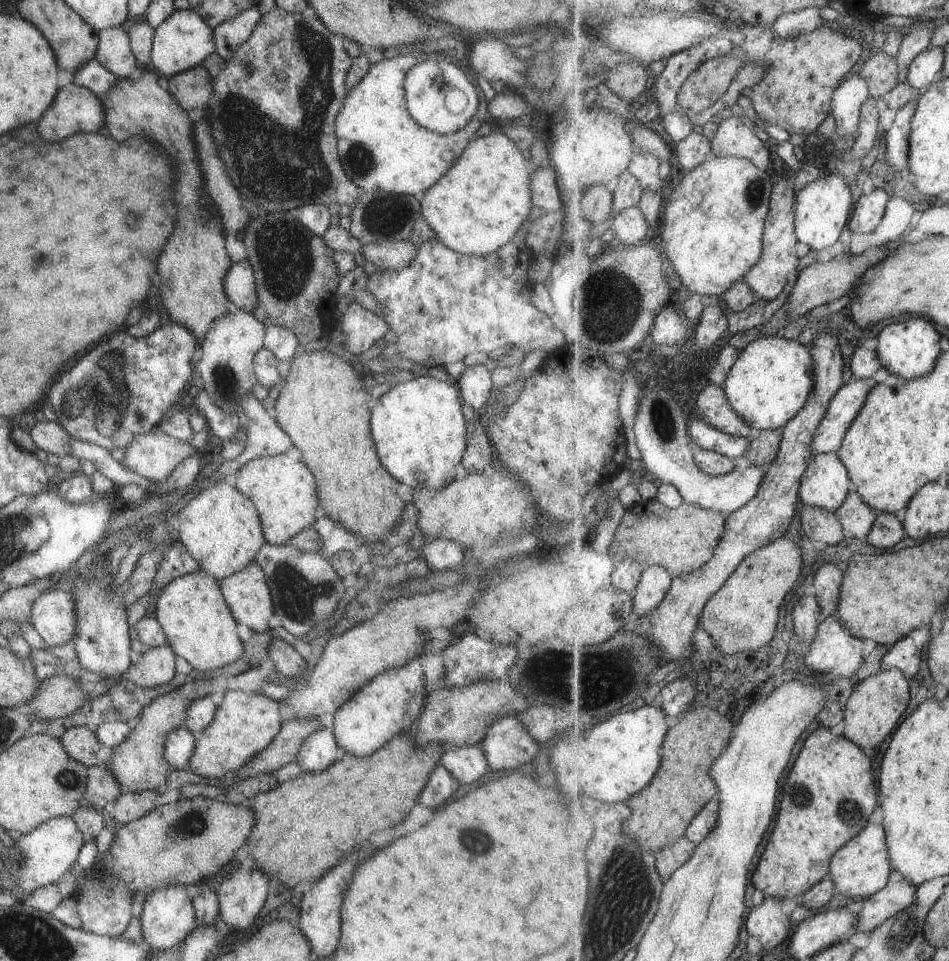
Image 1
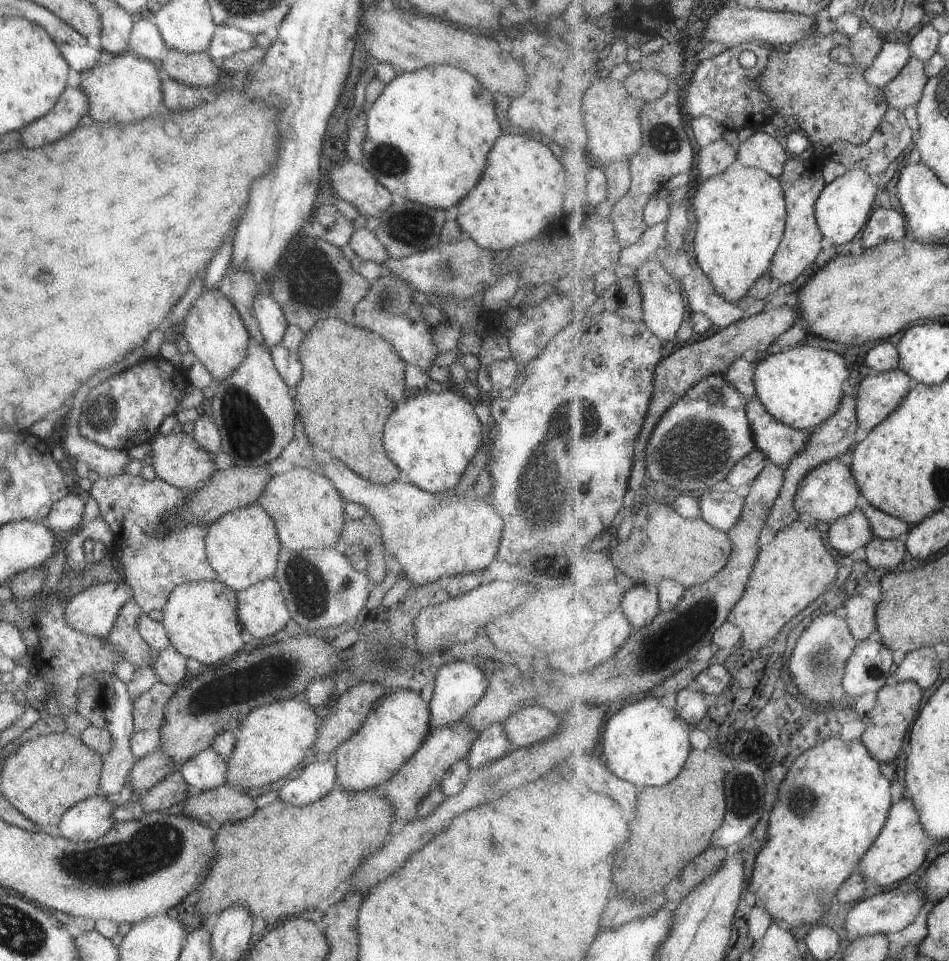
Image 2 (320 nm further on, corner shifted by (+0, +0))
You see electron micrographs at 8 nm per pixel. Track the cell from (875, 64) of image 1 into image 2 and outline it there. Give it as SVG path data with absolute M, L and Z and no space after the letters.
M913 57L899 76L885 86L890 108L905 110L921 102L930 79L926 73L926 64L925 61Z

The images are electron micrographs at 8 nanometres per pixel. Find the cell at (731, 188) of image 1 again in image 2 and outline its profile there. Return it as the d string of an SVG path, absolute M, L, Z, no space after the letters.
M737 162L723 174L699 182L692 202L693 220L696 222L693 248L700 265L716 289L728 301L739 304L750 294L756 282L770 272L773 257L784 239L788 206L781 181L764 170L746 167Z

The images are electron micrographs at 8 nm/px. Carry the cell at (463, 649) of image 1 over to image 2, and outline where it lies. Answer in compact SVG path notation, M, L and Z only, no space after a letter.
M453 661L442 664L435 673L433 691L428 703L429 724L431 728L449 727L461 721L466 712L484 693L487 680L469 661Z

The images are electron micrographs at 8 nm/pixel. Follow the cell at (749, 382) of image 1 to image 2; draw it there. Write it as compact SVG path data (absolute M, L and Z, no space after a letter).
M808 344L795 345L756 363L756 389L759 400L777 420L796 429L812 431L840 410L851 370L839 354Z

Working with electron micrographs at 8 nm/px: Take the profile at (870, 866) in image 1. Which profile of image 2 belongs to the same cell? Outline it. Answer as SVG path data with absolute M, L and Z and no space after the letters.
M903 796L900 801L893 803L888 822L878 836L875 844L861 859L861 872L853 874L840 889L837 903L858 902L865 898L865 892L870 883L879 886L893 886L899 880L905 880L909 874L919 870L927 858L930 836L922 823L920 812L909 796Z

